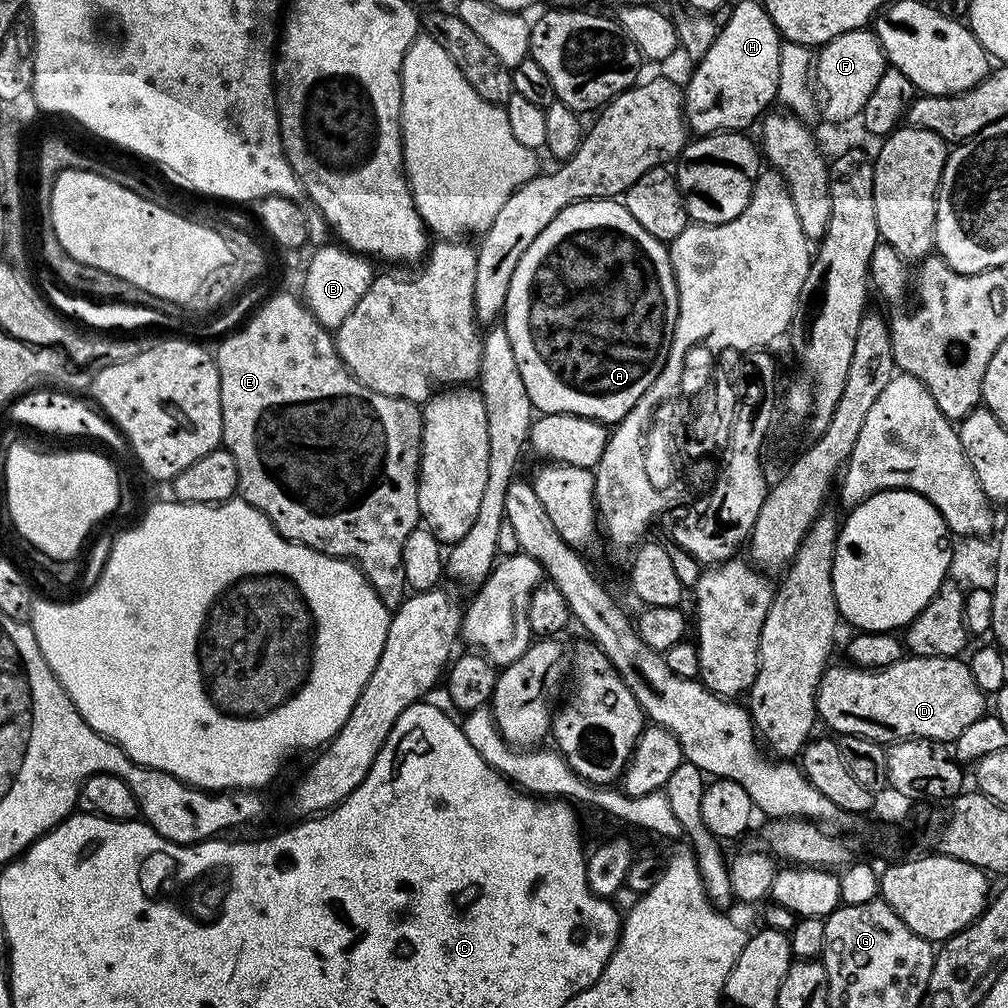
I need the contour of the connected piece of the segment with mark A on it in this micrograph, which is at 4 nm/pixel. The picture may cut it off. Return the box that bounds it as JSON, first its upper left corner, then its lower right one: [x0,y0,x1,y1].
[502,198,679,426]

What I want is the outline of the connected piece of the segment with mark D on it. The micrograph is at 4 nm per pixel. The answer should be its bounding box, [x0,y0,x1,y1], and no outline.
[816,655,986,742]

